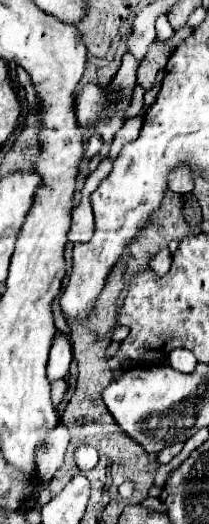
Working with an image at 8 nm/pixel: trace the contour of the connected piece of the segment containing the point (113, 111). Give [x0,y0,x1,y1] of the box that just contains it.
[77,53,143,145]

